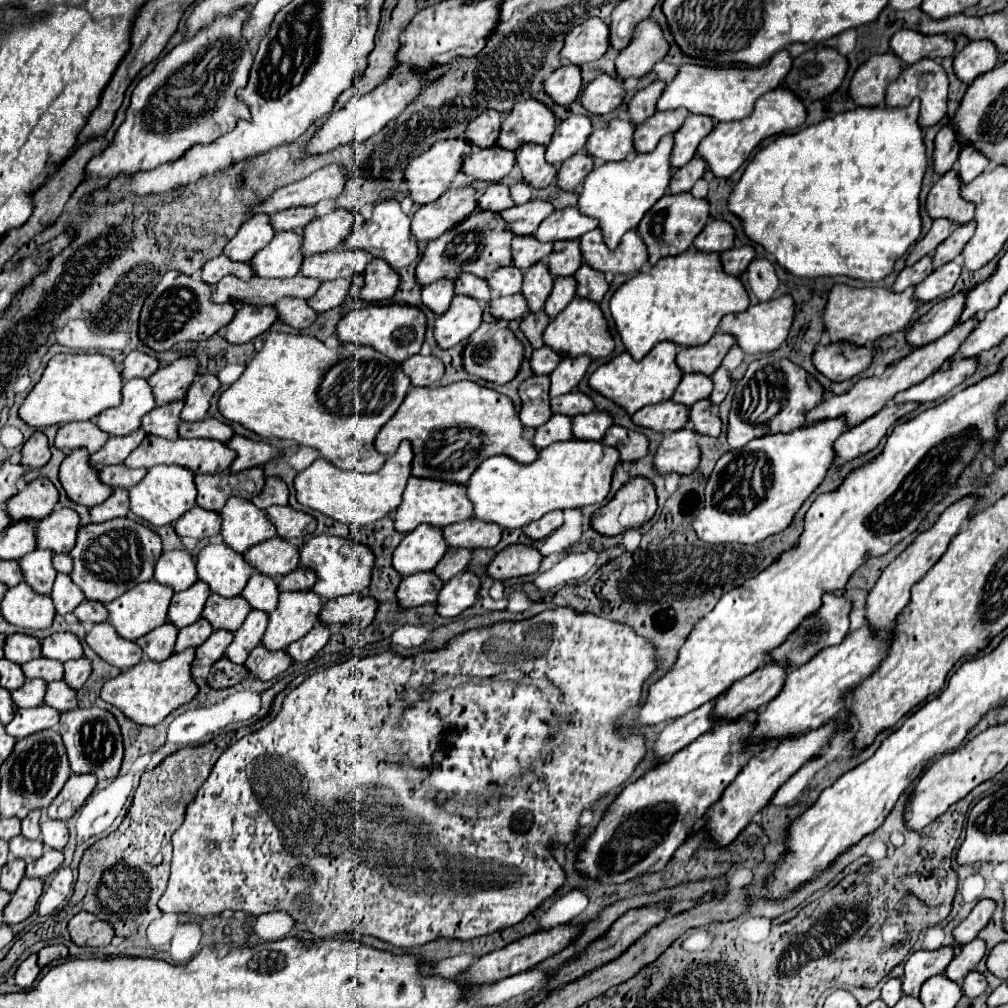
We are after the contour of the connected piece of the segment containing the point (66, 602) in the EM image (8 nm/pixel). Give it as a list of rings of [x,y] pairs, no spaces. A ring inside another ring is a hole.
[[[58,574],[56,576],[56,582],[54,582],[54,588],[52,588],[50,596],[54,600],[56,612],[62,614],[62,616],[72,612],[84,600],[82,590],[74,584],[74,580],[68,574]]]

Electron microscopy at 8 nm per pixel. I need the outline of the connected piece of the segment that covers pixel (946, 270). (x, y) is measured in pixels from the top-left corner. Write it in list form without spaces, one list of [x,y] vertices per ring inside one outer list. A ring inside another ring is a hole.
[[[948,262],[940,268],[936,268],[924,282],[920,282],[916,286],[916,294],[914,294],[916,300],[930,302],[934,298],[948,294],[954,288],[958,276],[960,276],[960,266],[956,262]]]

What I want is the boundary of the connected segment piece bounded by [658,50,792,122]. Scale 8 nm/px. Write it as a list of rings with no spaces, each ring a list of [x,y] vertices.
[[[780,50],[774,58],[756,68],[718,68],[718,66],[698,66],[698,64],[684,64],[676,78],[666,86],[664,94],[658,100],[658,110],[674,110],[674,108],[688,108],[692,114],[706,114],[712,116],[716,122],[730,122],[748,118],[754,110],[754,104],[760,96],[768,90],[774,90],[782,84],[786,74],[792,68],[792,56],[788,50]]]

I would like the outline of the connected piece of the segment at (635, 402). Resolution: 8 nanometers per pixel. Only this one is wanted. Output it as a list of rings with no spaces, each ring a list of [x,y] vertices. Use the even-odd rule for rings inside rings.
[[[670,340],[658,342],[642,360],[634,360],[628,352],[622,352],[620,356],[616,356],[614,360],[602,364],[592,376],[590,376],[590,386],[612,398],[616,404],[620,404],[628,414],[634,414],[638,408],[648,406],[648,404],[656,404],[662,400],[672,398],[674,390],[678,388],[684,372],[680,372],[674,356],[678,352],[678,346]]]

